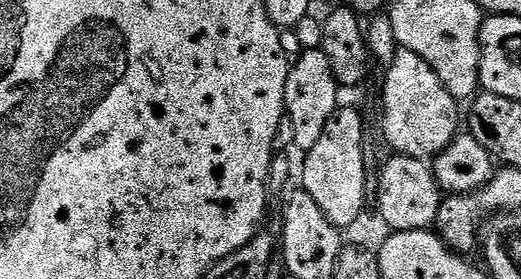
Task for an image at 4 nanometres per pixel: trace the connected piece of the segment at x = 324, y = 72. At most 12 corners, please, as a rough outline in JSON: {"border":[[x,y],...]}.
{"border":[[322,48],[294,58],[285,121],[300,151],[321,139],[340,108]]}

